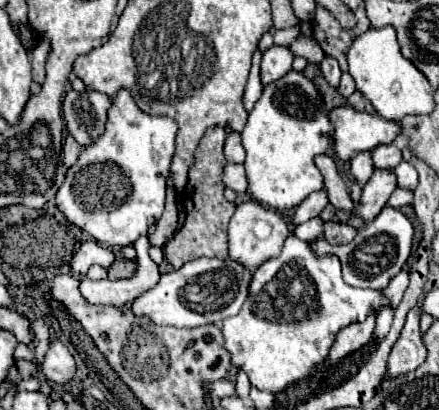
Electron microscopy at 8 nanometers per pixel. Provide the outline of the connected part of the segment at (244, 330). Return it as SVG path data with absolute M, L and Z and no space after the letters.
M290 234L282 254L270 258L252 274L242 310L220 324L232 366L246 372L250 384L258 390L278 394L290 384L306 382L324 364L336 334L344 326L364 322L372 312L378 314L384 306L390 306L390 300L378 290L348 286L342 280L338 256L318 256L310 250L310 244Z

